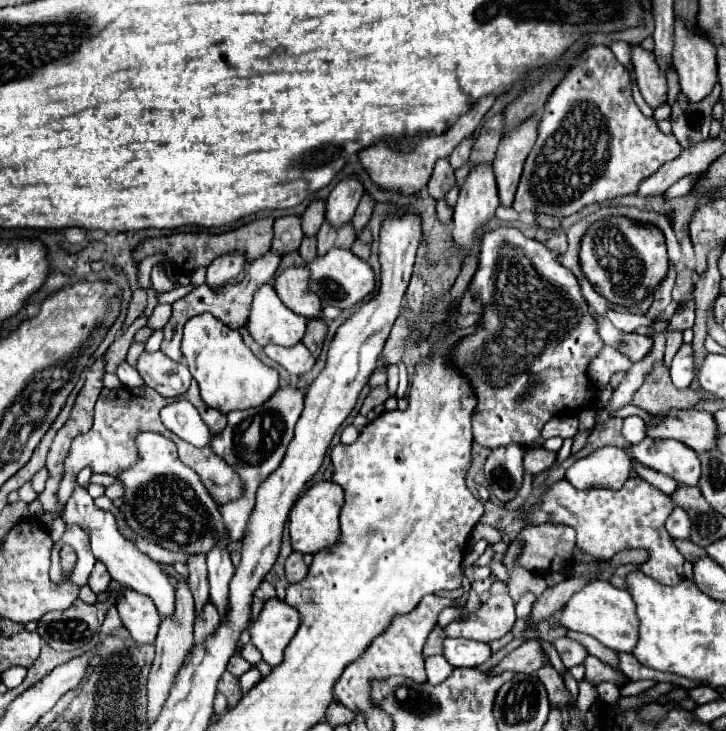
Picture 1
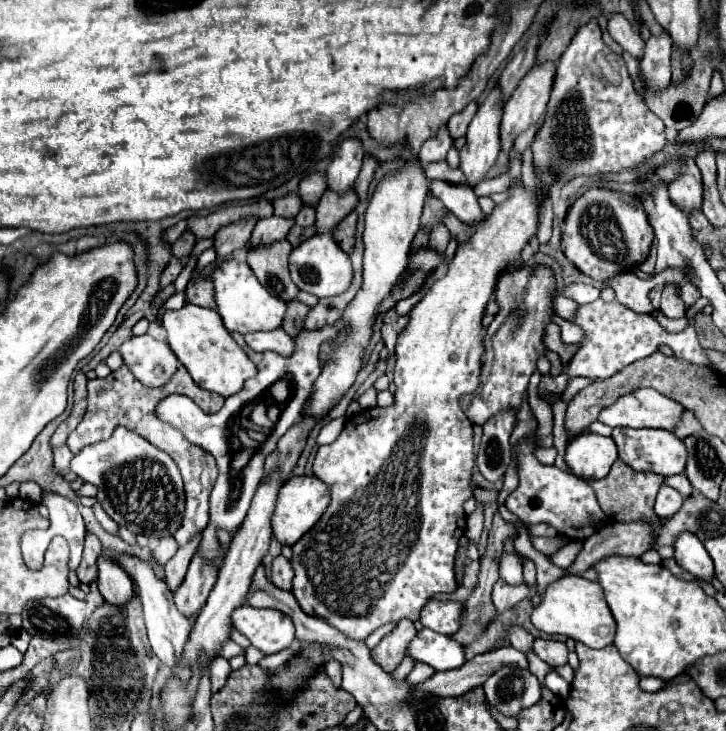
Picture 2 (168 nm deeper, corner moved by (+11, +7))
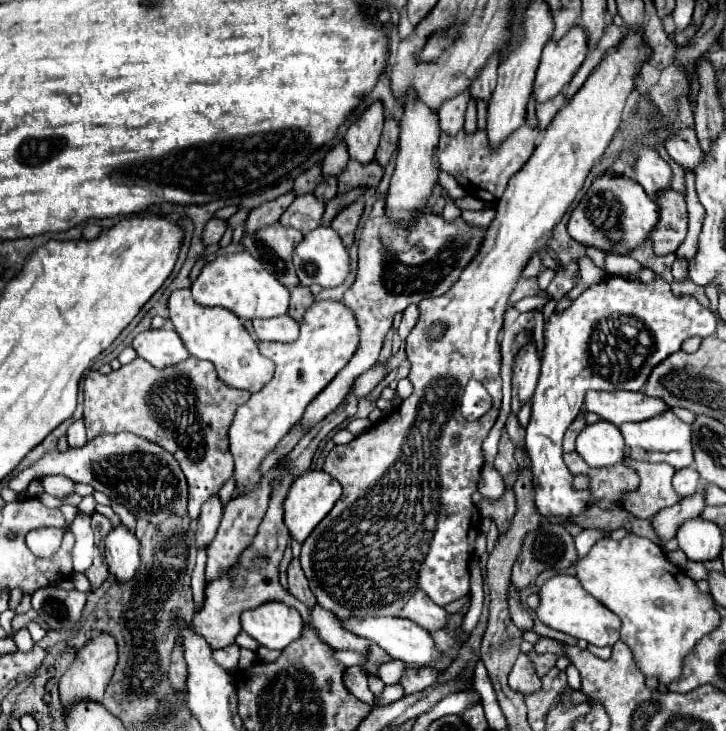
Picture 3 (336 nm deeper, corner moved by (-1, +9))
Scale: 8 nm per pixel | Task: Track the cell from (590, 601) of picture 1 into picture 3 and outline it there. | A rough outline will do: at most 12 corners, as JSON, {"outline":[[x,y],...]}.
{"outline":[[570,574],[546,580],[536,616],[594,646],[620,640],[620,618]]}

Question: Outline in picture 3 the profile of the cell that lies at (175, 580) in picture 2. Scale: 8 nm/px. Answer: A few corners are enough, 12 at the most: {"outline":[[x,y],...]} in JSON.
{"outline":[[218,496],[204,504],[196,526],[196,548],[214,540],[222,508]]}

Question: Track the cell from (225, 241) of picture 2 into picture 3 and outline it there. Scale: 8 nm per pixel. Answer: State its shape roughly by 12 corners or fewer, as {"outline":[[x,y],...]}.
{"outline":[[288,192],[254,208],[244,234],[274,224],[296,198]]}

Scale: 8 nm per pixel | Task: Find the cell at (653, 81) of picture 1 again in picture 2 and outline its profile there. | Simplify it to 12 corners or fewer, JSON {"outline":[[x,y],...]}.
{"outline":[[622,14],[608,18],[608,32],[634,58],[644,40]]}

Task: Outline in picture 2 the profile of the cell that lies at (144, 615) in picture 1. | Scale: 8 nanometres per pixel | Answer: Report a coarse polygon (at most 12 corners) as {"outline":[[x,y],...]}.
{"outline":[[112,556],[98,558],[98,588],[106,602],[132,598],[132,578]]}

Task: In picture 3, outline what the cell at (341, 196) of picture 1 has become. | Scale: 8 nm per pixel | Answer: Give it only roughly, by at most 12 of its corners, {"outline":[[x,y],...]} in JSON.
{"outline":[[376,102],[344,136],[350,160],[374,160],[382,124]]}

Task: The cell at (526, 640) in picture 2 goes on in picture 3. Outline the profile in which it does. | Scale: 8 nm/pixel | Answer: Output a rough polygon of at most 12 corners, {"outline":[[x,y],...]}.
{"outline":[[510,586],[510,616],[520,630],[532,630],[532,614],[520,606],[518,592]]}

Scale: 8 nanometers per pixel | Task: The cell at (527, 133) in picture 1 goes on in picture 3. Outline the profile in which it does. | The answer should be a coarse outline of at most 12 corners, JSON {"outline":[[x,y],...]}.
{"outline":[[574,26],[548,42],[534,80],[536,104],[562,94],[586,58]]}

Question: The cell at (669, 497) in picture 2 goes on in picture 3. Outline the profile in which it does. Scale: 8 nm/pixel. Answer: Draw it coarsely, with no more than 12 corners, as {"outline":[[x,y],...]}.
{"outline":[[694,468],[676,472],[672,486],[682,498],[692,496],[702,480]]}

